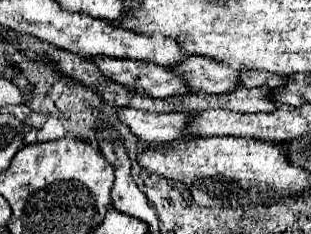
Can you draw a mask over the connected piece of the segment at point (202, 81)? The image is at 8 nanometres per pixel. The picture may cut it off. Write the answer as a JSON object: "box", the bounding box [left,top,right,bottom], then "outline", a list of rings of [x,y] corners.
{"box":[174,55,242,95],"outline":[[[202,55],[188,57],[184,63],[174,67],[174,71],[188,81],[192,91],[202,91],[212,95],[236,91],[240,87],[240,77],[242,77],[242,71]]]}

